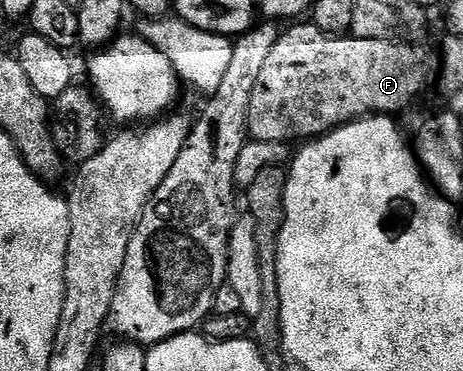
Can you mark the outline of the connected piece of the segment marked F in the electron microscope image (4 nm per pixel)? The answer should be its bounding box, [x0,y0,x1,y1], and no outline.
[246,21,440,144]

